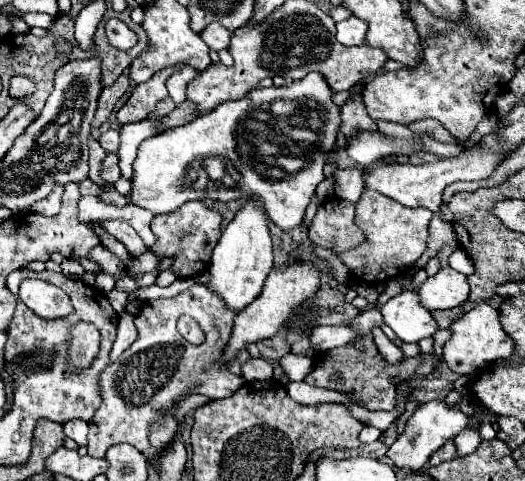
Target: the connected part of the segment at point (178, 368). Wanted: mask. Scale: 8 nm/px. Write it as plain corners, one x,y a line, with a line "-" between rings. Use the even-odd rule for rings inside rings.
195,283
174,298
144,302
134,318
138,338
100,374
102,406
90,420
88,454
104,458
106,450
120,442
128,442
136,450
146,452
150,448
150,426
162,422
180,396
204,394
210,400
230,398
244,380
232,374
220,356
230,340
236,316
234,310
226,310
226,302
222,302
218,294
212,294
212,290
201,283
-
184,314
192,316
202,328
204,342
200,346
190,344
176,330
176,322

